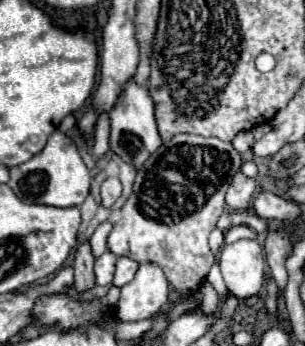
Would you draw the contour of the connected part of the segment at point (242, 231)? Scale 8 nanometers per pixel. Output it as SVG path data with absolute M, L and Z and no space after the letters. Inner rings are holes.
M233 226L225 232L225 242L231 244L231 242L237 242L241 238L257 238L257 232L249 226Z

